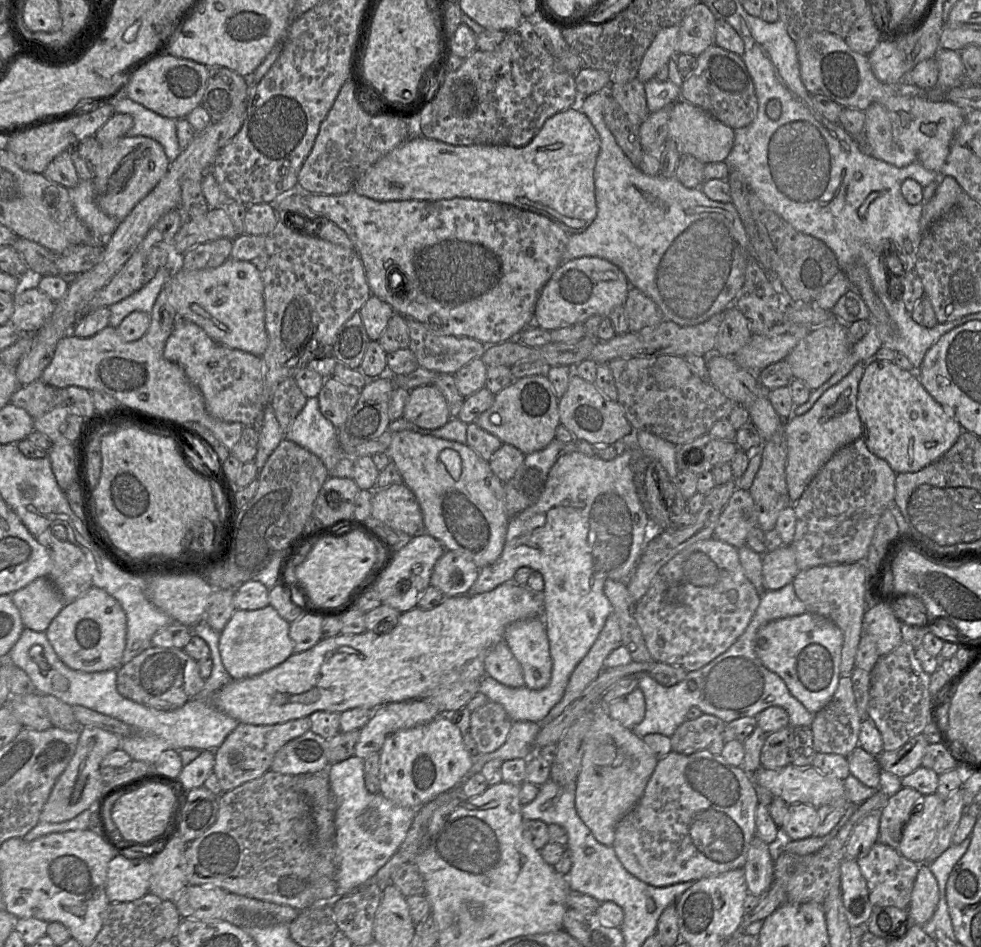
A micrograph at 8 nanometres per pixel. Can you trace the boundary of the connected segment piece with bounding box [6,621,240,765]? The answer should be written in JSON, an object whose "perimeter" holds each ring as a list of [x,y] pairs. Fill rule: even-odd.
{"perimeter":[[[205,621],[190,628],[192,628],[192,635],[202,638],[209,646],[210,658],[213,662],[212,671],[205,680],[202,691],[196,697],[183,706],[169,711],[143,706],[121,696],[116,688],[117,669],[86,673],[69,668],[57,656],[45,632],[24,628],[6,660],[28,675],[37,694],[54,696],[70,706],[83,706],[132,726],[135,729],[135,735],[122,738],[118,749],[125,751],[132,760],[154,765],[165,750],[191,748],[214,751],[240,723],[213,704],[213,695],[232,680],[222,663],[219,652],[221,632],[211,628]],[[32,646],[41,647],[40,658],[30,656],[29,651]]]}

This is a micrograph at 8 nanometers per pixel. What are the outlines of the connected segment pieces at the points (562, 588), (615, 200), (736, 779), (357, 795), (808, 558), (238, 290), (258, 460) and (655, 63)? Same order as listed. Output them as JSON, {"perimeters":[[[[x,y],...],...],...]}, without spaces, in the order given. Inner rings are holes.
{"perimeters":[[[[625,450],[620,451],[613,460],[588,456],[580,451],[560,457],[549,471],[544,490],[538,501],[510,518],[500,557],[493,564],[480,569],[477,580],[465,595],[479,595],[505,582],[513,581],[520,567],[526,566],[539,572],[544,579],[542,619],[545,623],[552,659],[551,678],[548,685],[540,690],[531,690],[526,686],[508,687],[487,675],[481,679],[479,693],[484,694],[489,701],[499,703],[504,707],[512,721],[511,730],[505,743],[499,749],[492,753],[478,755],[474,759],[472,771],[466,778],[441,795],[462,789],[466,779],[480,772],[482,766],[490,760],[500,759],[503,762],[514,759],[527,760],[535,754],[534,741],[540,731],[537,723],[542,722],[551,709],[560,702],[572,672],[586,656],[601,632],[607,617],[613,612],[613,607],[604,593],[605,581],[612,579],[626,582],[639,560],[650,532],[650,518],[634,483],[631,455]]],[[[609,88],[599,91],[585,98],[579,98],[577,107],[589,118],[600,137],[600,151],[594,169],[595,196],[597,215],[590,226],[579,234],[569,235],[568,243],[563,255],[564,261],[571,261],[581,257],[599,257],[605,259],[622,270],[629,281],[630,287],[634,287],[652,299],[660,308],[664,321],[672,321],[679,326],[695,326],[709,320],[712,316],[723,313],[729,306],[733,305],[744,284],[746,263],[750,253],[750,240],[740,216],[732,202],[722,203],[709,199],[699,188],[686,188],[676,177],[665,178],[658,174],[649,176],[635,167],[624,154],[615,141],[614,136],[607,128],[603,107],[606,97],[609,95]]],[[[707,749],[689,755],[671,751],[657,762],[644,793],[637,805],[622,818],[615,829],[612,848],[624,868],[639,880],[655,887],[665,887],[679,882],[698,881],[702,878],[719,875],[731,870],[743,868],[751,840],[755,837],[755,815],[758,806],[756,785],[752,777],[742,767],[734,767],[726,762],[721,755],[714,755]]],[[[353,755],[347,760],[330,764],[328,774],[335,798],[335,881],[337,883],[336,895],[329,899],[336,902],[341,897],[362,887],[392,858],[404,842],[417,810],[396,805],[381,793],[370,793],[365,785],[364,759],[357,756]]],[[[861,437],[840,448],[812,479],[800,499],[792,503],[796,515],[796,529],[789,546],[795,553],[798,570],[863,561],[880,516],[894,501],[896,475],[885,460],[869,451]]],[[[229,258],[214,269],[181,269],[170,277],[170,304],[179,318],[194,322],[219,344],[255,356],[267,349],[264,286],[253,262]]],[[[271,404],[265,406],[263,420],[259,430],[258,450],[254,462],[259,471],[264,467],[270,455],[284,439],[284,432],[280,428]]],[[[677,24],[663,28],[657,33],[652,43],[646,50],[642,58],[641,64],[639,66],[637,78],[641,82],[645,83],[650,79],[654,78],[656,73],[662,66],[668,64],[671,58],[676,58],[676,56],[678,55],[677,42],[678,42],[679,30],[680,30],[680,26],[679,24]]]]}

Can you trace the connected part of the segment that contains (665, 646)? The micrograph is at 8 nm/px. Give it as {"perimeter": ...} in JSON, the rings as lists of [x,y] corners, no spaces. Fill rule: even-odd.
{"perimeter":[[[712,537],[688,546],[660,568],[647,593],[636,603],[635,618],[653,661],[692,672],[732,646],[746,630],[759,604],[760,595],[740,564],[738,549]]]}

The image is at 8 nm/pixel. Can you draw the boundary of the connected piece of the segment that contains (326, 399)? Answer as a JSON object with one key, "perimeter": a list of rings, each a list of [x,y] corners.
{"perimeter":[[[334,377],[326,378],[317,396],[322,415],[339,428],[356,405],[360,390]]]}

